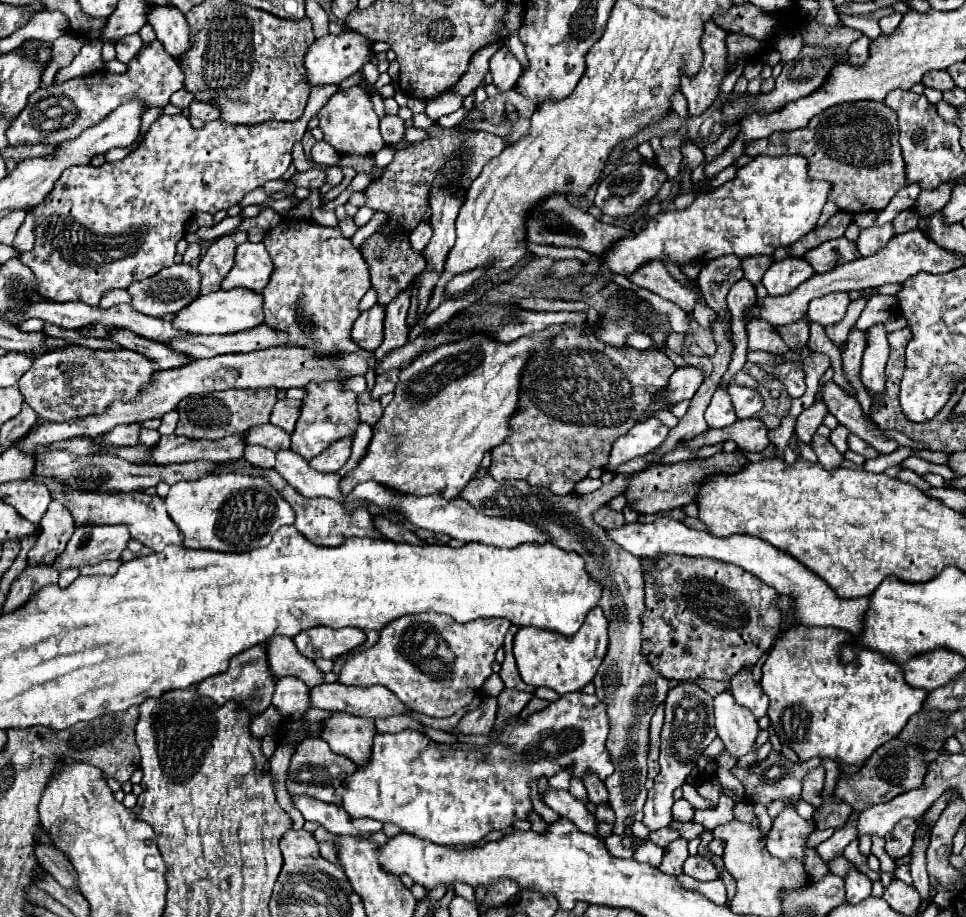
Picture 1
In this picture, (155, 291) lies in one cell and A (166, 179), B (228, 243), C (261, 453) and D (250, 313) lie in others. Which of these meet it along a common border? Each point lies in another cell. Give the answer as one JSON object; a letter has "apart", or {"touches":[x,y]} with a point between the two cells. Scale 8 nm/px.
{"A":{"touches":[150,276]},"B":{"touches":[200,277]},"C":"apart","D":{"touches":[189,304]}}

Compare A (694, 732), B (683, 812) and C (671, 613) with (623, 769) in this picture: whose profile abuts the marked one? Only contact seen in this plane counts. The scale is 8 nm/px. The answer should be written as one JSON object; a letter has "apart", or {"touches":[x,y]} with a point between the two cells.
{"A":{"touches":[645,800]},"B":"apart","C":{"touches":[640,635]}}

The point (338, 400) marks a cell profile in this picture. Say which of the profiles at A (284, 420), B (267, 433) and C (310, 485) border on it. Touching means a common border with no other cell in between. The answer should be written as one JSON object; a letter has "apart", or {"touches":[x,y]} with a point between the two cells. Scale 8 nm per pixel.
{"A":{"touches":[298,416]},"B":{"touches":[290,441]},"C":{"touches":[300,455]}}

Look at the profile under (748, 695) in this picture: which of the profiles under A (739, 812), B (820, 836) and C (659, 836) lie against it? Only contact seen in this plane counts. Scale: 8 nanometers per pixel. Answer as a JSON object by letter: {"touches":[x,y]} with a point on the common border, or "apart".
{"A":"apart","B":"apart","C":"apart"}

